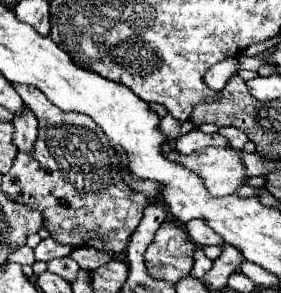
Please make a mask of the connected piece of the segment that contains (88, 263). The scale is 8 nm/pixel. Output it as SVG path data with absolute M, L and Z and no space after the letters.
M77 247L77 249L71 251L69 257L75 259L81 269L93 271L93 269L101 267L103 263L107 263L113 255L107 255L105 251L99 251L99 249L93 249L93 247Z

